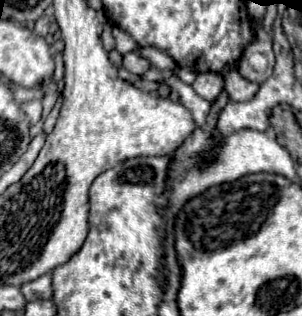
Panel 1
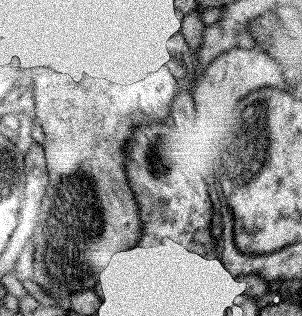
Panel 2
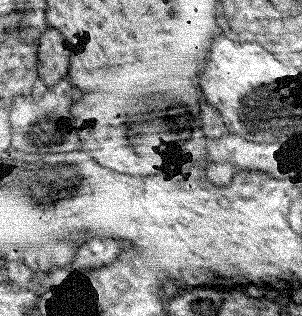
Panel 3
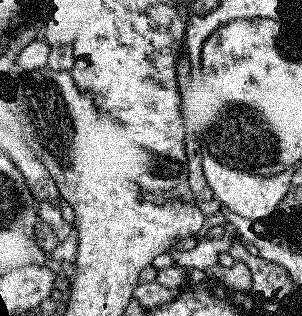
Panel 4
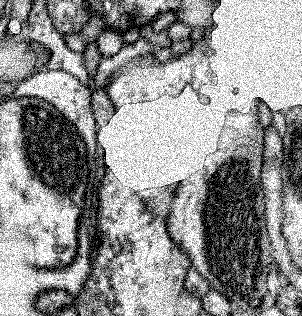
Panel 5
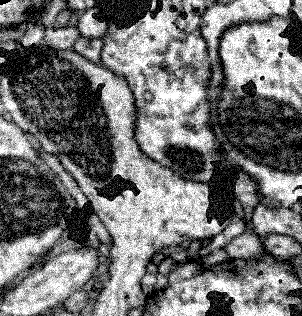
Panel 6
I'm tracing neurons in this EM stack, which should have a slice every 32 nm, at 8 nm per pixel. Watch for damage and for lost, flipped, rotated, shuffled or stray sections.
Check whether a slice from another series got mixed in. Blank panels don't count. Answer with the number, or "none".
3

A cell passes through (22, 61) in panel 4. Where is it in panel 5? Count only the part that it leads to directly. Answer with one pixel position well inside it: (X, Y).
(215, 304)

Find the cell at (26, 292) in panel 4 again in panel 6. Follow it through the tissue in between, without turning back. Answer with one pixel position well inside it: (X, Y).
(62, 276)

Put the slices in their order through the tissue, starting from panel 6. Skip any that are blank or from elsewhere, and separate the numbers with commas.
6, 1, 5, 2, 4

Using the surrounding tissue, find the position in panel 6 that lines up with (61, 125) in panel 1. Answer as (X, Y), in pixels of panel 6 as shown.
(106, 217)

